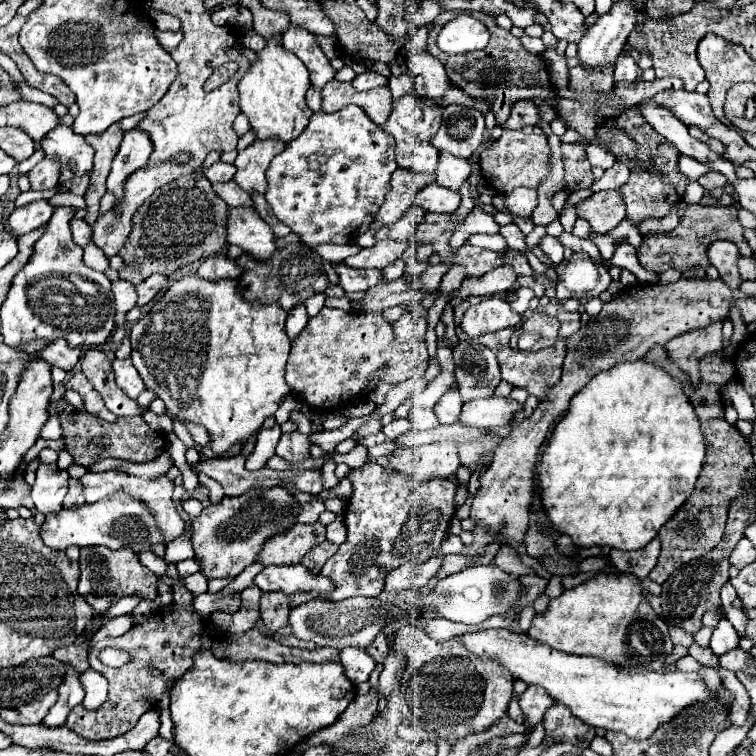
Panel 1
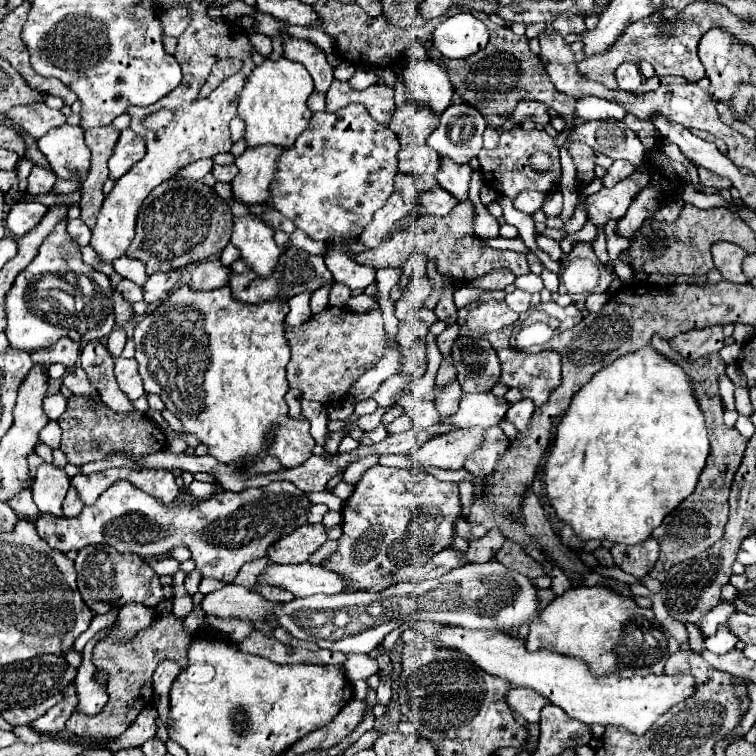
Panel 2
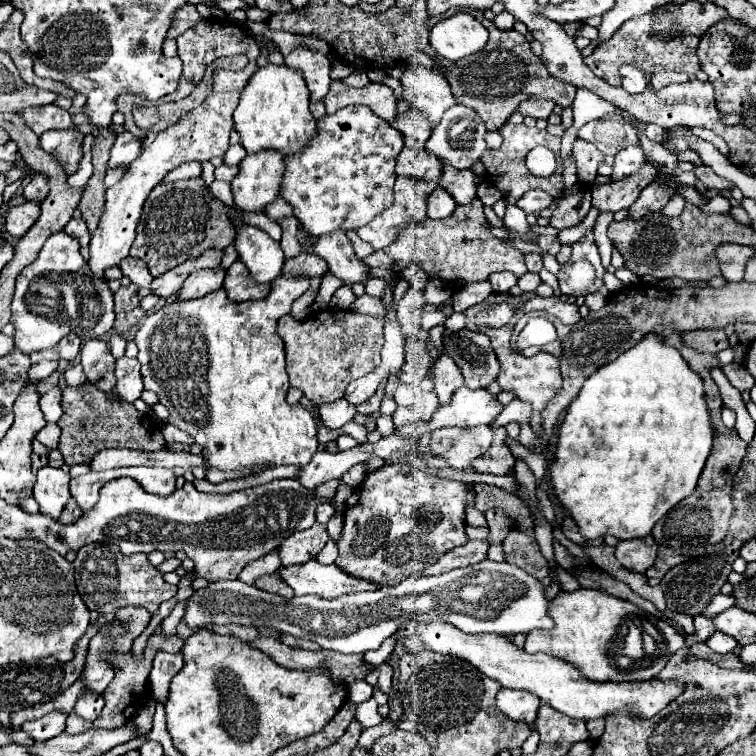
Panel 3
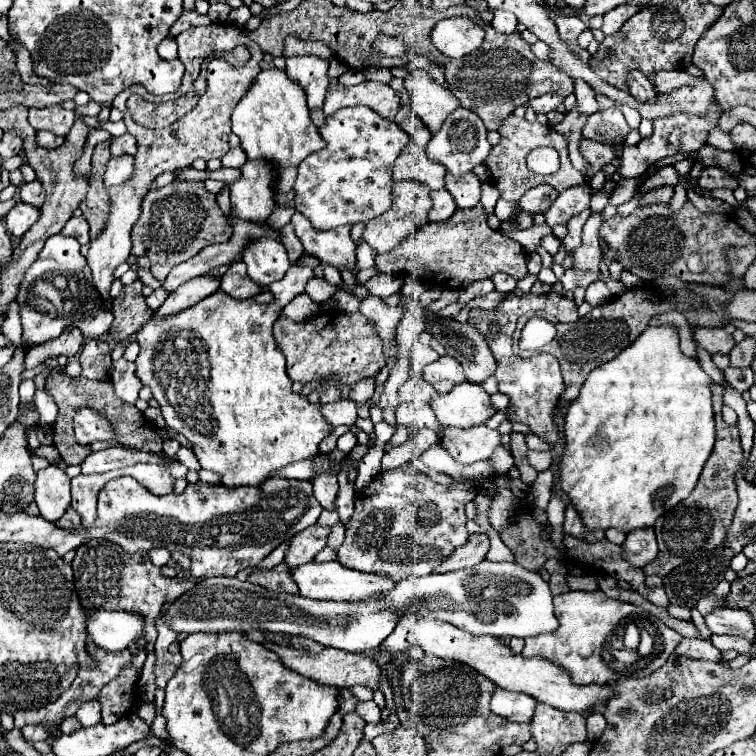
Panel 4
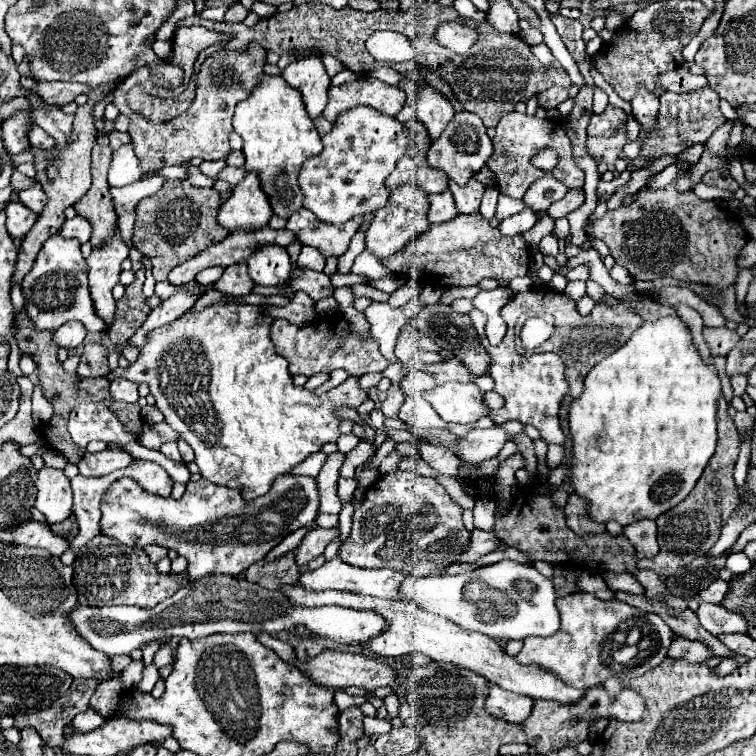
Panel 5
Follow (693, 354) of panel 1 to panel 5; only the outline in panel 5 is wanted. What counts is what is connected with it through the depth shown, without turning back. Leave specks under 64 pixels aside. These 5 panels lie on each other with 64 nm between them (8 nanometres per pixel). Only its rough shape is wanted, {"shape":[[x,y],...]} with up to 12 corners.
{"shape":[[728,326],[704,328],[712,356],[728,356],[740,336]]}

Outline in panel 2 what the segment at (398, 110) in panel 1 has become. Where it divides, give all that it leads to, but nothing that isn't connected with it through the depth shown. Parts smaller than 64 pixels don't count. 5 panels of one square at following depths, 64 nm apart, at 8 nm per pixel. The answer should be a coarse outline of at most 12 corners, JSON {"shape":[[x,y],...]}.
{"shape":[[422,104],[396,108],[398,172],[430,174],[440,156],[426,146],[438,118]]}

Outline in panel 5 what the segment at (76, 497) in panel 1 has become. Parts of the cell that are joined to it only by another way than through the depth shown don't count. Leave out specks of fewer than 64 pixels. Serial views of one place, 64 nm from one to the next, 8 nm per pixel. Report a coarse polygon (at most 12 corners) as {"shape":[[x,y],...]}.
{"shape":[[74,516],[60,524],[50,524],[52,532],[72,540],[78,532]]}

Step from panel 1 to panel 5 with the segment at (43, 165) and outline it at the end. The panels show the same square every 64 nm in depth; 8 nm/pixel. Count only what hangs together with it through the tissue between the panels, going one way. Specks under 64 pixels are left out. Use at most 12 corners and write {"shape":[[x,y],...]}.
{"shape":[[36,182],[20,190],[20,202],[34,214],[42,214],[48,196]]}

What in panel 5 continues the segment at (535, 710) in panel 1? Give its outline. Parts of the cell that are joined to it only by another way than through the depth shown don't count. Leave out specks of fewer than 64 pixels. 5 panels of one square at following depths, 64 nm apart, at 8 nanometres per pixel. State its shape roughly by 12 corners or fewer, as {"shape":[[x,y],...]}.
{"shape":[[492,684],[484,710],[520,724],[532,712],[532,698]]}

